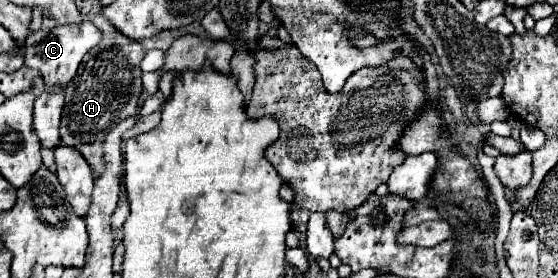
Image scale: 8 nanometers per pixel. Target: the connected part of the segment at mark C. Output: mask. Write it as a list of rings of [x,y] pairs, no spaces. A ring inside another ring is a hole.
[[[89,20],[81,22],[75,28],[59,26],[59,28],[53,28],[53,30],[37,30],[27,38],[27,46],[23,50],[25,66],[35,68],[35,70],[41,72],[41,76],[45,80],[45,92],[55,92],[59,88],[65,88],[71,82],[71,78],[75,76],[75,72],[81,64],[81,58],[99,40],[101,40],[101,30]]]

